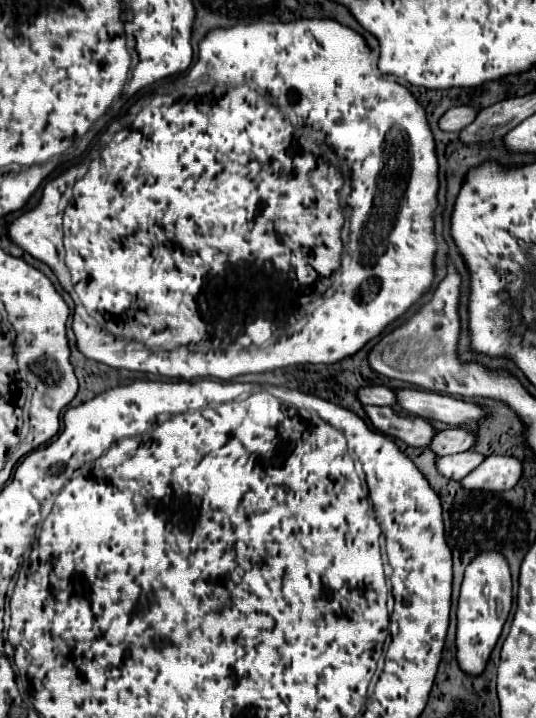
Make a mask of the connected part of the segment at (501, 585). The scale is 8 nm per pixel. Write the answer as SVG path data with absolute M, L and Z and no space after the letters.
M483 551L465 569L461 597L457 607L457 663L467 675L481 675L489 655L503 631L513 605L513 579L507 559L499 551Z

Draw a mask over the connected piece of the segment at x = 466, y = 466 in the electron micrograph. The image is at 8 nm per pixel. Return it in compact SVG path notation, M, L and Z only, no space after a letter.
M465 451L465 453L457 453L457 455L439 457L437 467L439 467L441 475L461 481L465 475L469 475L469 471L473 471L475 467L479 467L479 463L483 463L483 457L485 455L481 455L481 453Z

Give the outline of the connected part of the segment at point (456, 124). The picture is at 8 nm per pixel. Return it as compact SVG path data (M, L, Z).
M461 105L461 107L453 107L449 109L443 117L441 117L441 129L443 131L461 131L463 127L471 125L477 117L477 109L469 107L469 105Z

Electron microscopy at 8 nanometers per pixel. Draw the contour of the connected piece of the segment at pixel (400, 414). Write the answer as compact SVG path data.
M365 407L371 423L381 433L401 439L411 447L427 447L435 437L435 429L427 419L409 415L397 407Z

